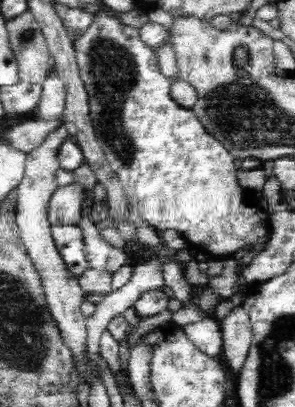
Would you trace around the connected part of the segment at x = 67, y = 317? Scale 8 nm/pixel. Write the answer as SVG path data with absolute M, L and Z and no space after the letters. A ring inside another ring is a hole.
M59 125L53 129L49 135L43 138L43 141L29 153L26 153L26 162L24 167L23 181L17 189L18 199L16 202L16 222L20 231L20 239L31 258L34 268L38 271L42 279L42 286L46 293L46 302L52 318L56 321L65 344L73 350L77 360L77 370L81 375L81 383L84 382L85 366L82 362L82 353L86 349L86 317L81 314L81 304L84 294L78 282L78 277L67 268L63 256L59 253L55 245L50 223L47 219L47 204L58 189L55 182L55 175L59 171L59 151L61 145L65 143L69 133L65 125Z

